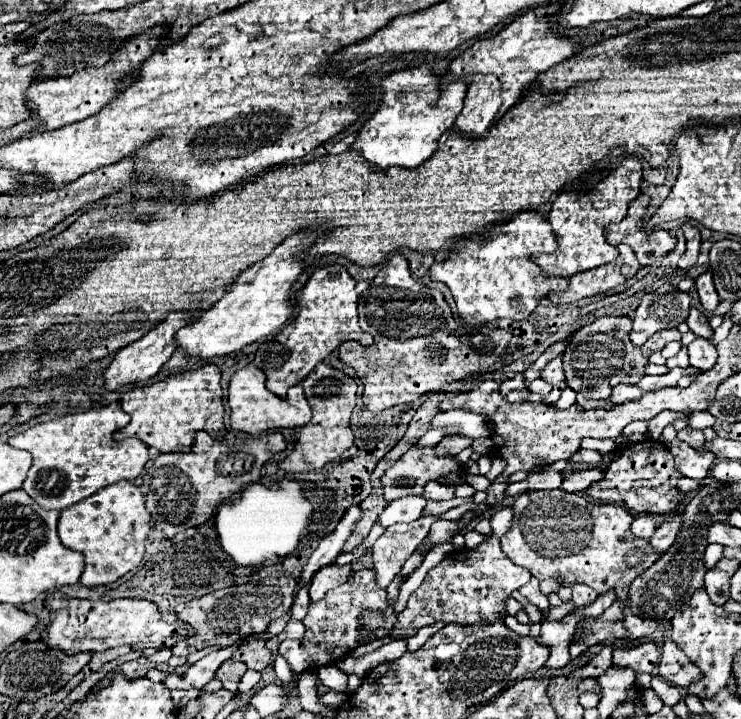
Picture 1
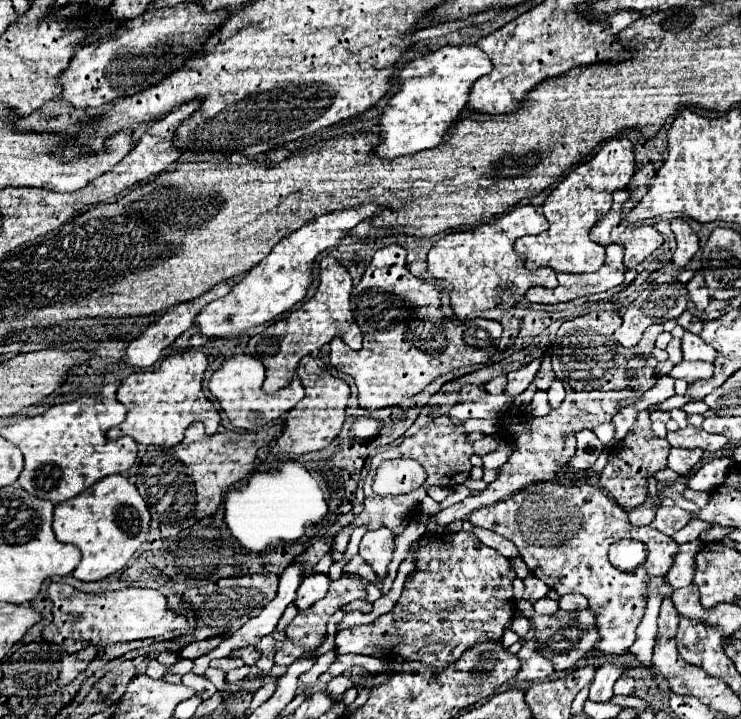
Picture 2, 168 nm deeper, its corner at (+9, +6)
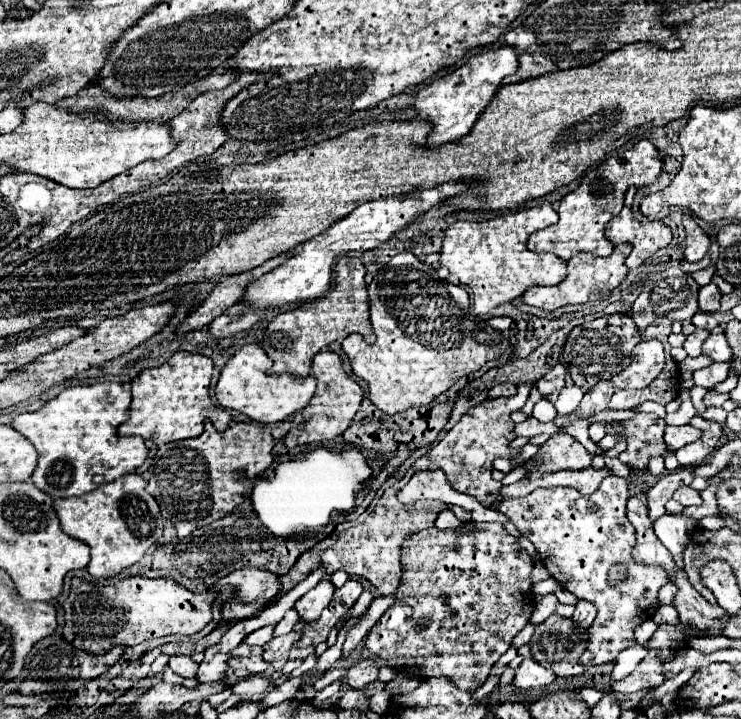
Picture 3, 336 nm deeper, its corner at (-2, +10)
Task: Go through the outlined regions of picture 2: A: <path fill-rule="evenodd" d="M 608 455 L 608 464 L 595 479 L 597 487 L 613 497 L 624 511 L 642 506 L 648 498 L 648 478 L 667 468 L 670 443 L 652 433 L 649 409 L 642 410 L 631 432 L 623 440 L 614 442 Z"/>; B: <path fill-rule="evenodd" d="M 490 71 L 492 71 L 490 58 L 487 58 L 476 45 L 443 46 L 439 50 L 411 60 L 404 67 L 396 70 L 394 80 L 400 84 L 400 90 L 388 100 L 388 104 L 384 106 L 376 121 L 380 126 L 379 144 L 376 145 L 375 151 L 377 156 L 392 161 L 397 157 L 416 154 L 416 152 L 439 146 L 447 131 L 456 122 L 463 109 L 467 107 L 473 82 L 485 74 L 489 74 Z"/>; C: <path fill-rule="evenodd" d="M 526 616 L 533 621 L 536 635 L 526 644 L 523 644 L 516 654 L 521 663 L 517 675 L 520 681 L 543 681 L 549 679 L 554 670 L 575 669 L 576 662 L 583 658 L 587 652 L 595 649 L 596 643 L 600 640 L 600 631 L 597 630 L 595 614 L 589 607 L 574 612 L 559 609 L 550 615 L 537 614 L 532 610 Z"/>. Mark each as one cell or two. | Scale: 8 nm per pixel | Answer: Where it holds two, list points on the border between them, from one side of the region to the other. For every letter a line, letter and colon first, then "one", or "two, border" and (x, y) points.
A: one
B: one
C: two, border (534, 637), (536, 648), (552, 663), (555, 669)

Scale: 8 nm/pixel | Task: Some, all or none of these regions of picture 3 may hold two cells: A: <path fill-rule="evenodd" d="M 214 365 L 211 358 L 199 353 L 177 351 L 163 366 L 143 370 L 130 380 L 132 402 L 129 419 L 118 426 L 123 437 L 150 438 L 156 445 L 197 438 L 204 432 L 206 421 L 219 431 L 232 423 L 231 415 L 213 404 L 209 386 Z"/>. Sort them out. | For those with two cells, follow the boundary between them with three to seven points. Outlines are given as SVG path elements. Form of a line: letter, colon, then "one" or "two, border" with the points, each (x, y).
A: one

